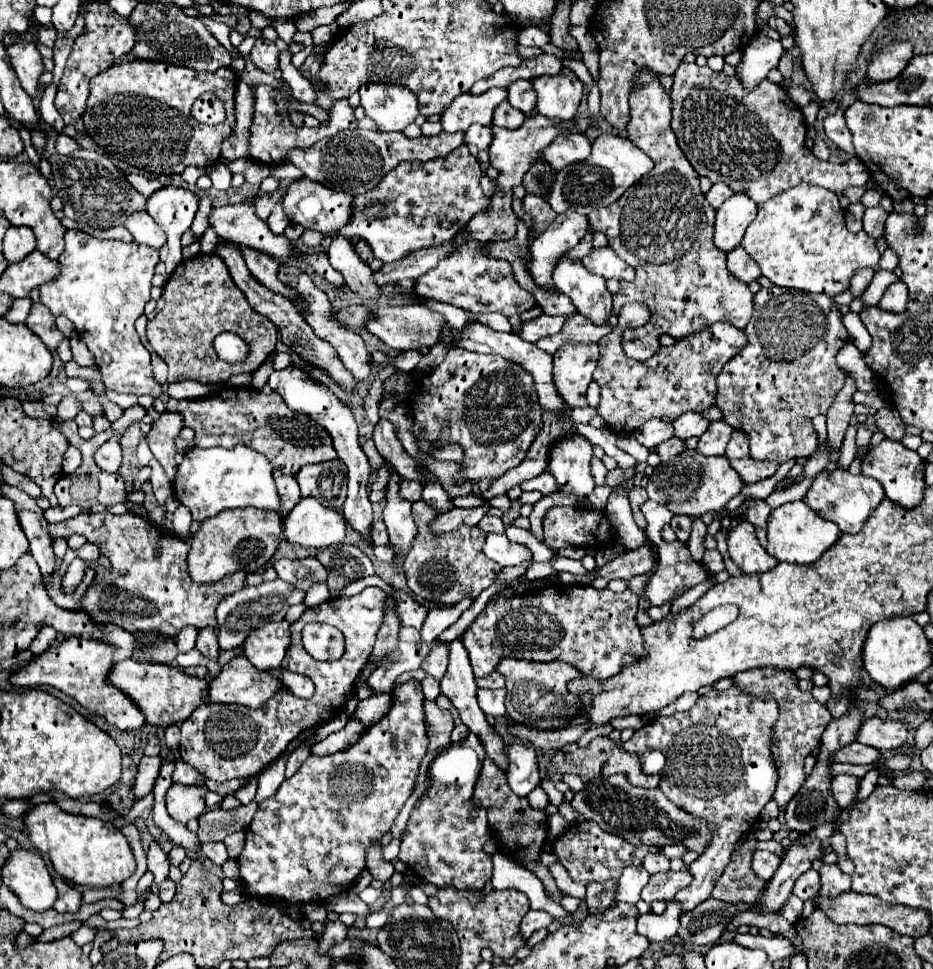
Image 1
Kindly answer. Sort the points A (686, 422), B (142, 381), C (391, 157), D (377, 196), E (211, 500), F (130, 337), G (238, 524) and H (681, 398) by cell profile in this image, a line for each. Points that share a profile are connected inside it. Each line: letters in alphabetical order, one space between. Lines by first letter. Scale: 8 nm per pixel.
A
B F
C
D
E
G
H

